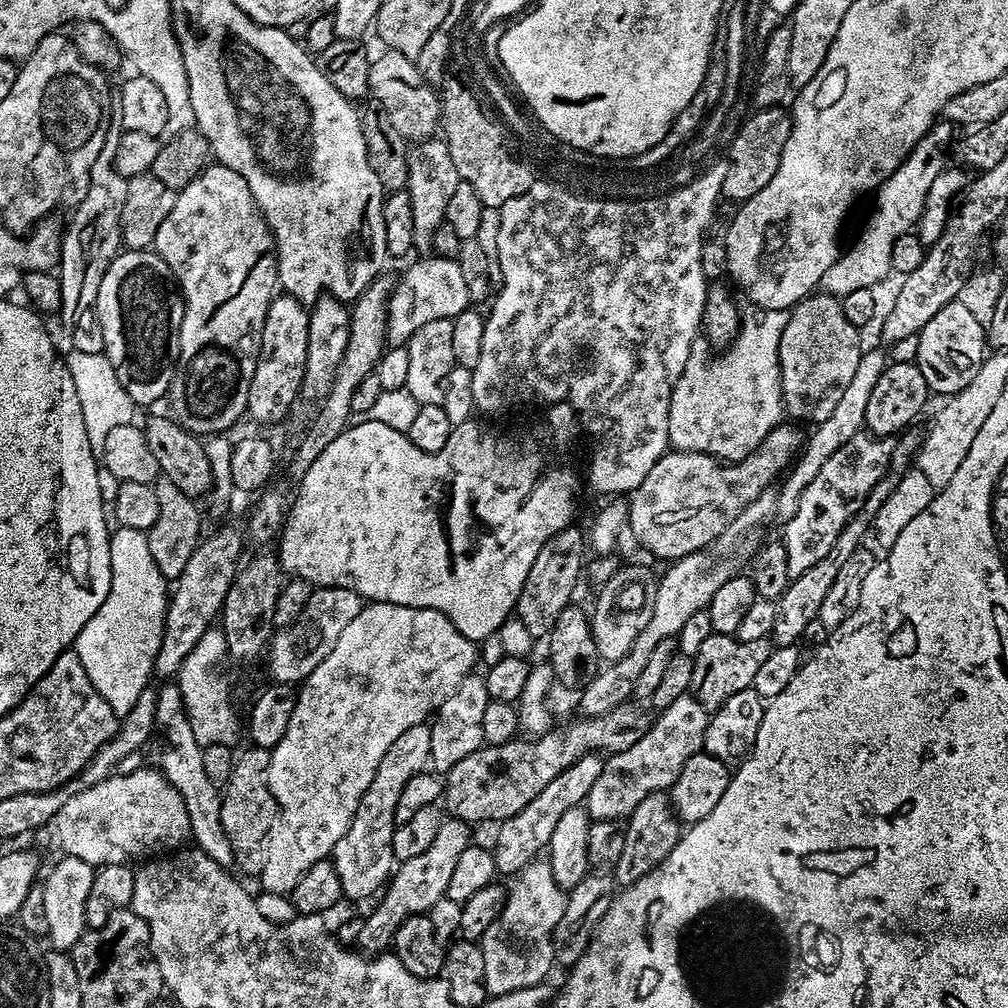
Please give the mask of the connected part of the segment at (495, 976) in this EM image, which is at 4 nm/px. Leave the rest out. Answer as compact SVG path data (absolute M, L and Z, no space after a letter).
M547 859L533 860L511 884L504 898L502 914L490 922L490 930L486 930L478 941L486 966L484 981L489 997L543 984L549 979L548 971L554 968L556 954L552 935L568 905L565 889L554 878Z

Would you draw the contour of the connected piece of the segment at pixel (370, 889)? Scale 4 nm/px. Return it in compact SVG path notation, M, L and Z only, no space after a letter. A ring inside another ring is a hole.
M427 723L410 726L410 730L404 731L395 740L394 746L386 750L382 762L378 762L374 782L370 782L366 794L362 794L346 834L338 838L330 859L338 870L338 882L342 882L342 893L347 899L348 896L352 900L364 900L372 895L375 897L387 885L394 871L392 839L397 825L395 807L407 783L429 767L431 733L432 729Z

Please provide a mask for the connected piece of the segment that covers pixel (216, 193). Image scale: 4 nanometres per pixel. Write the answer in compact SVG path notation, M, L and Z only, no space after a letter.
M219 162L209 163L203 172L198 174L186 187L179 189L175 193L173 209L170 214L166 214L166 222L158 226L158 234L154 250L159 254L166 266L171 270L173 277L184 297L184 317L180 327L180 356L176 360L176 376L172 380L170 389L170 400L184 407L184 412L188 416L181 415L179 422L187 432L195 432L197 437L207 438L217 434L227 433L227 428L232 428L240 420L240 415L244 416L248 411L248 395L250 394L250 382L254 378L254 366L260 353L260 343L262 342L262 326L266 322L266 310L270 306L274 293L278 288L278 281L275 271L269 270L270 264L264 259L269 259L273 251L274 241L272 231L266 222L266 218L261 214L260 208L254 202L254 194L250 194L250 186L246 186L246 178L234 170L230 170Z

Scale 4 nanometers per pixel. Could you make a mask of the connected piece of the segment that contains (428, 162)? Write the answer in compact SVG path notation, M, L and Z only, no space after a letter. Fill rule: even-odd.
M442 138L421 140L411 145L408 153L408 186L410 211L414 214L413 249L424 254L432 247L432 232L446 222L446 205L454 194L454 186L462 183L454 161L450 158L450 146Z

